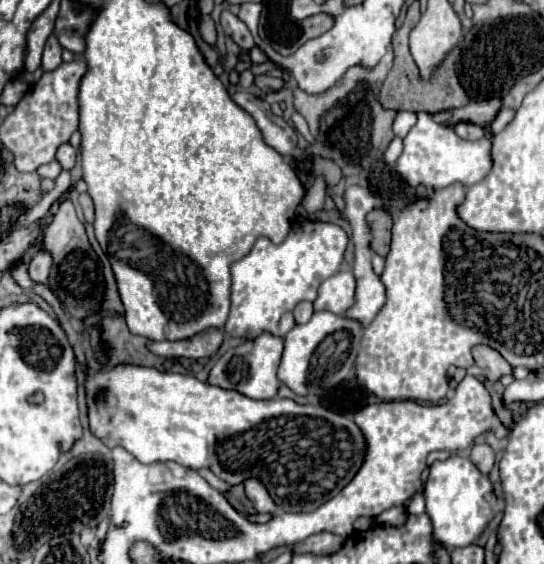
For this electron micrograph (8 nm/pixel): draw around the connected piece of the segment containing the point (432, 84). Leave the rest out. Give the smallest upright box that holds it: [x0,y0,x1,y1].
[379,37,469,113]

